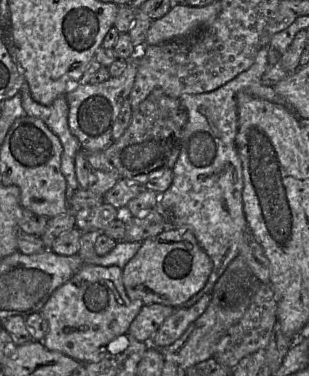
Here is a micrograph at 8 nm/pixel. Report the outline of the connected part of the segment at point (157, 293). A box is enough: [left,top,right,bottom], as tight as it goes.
[122,230,213,307]

